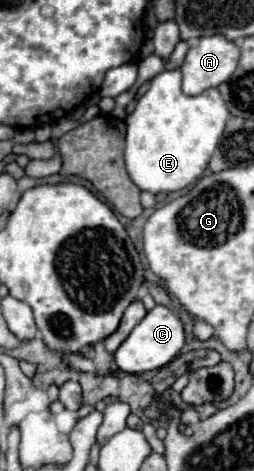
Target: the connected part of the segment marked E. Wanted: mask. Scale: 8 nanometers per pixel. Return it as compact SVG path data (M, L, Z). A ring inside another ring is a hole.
M161 71L149 83L147 93L137 101L135 111L125 119L125 165L133 183L157 193L173 193L191 187L205 171L221 135L229 111L217 89L207 89L197 97L181 91L181 71Z

